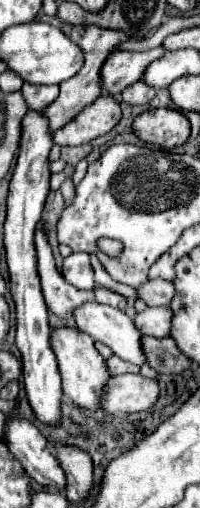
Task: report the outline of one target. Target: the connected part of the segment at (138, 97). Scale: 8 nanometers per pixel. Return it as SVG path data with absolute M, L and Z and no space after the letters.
M142 79L132 83L130 87L126 87L126 91L122 91L122 101L130 103L130 105L146 105L152 97L154 97L154 87L150 87L148 83L144 83Z

